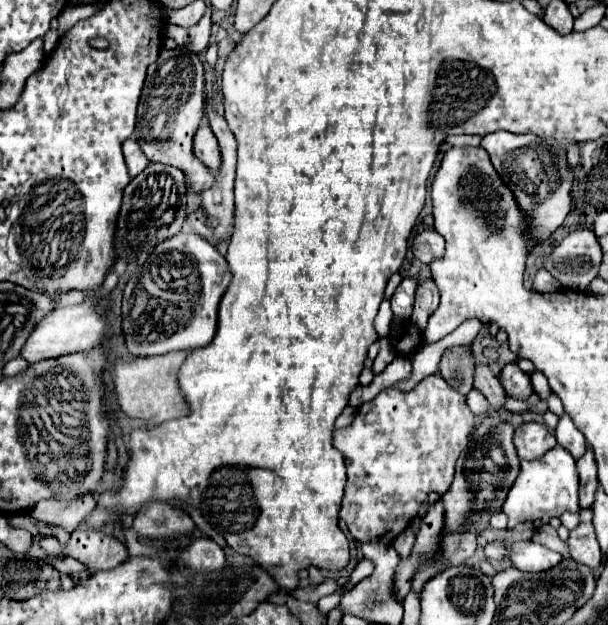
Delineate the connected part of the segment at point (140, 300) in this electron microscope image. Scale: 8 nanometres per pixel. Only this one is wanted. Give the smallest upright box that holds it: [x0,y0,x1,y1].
[122,233,232,357]

